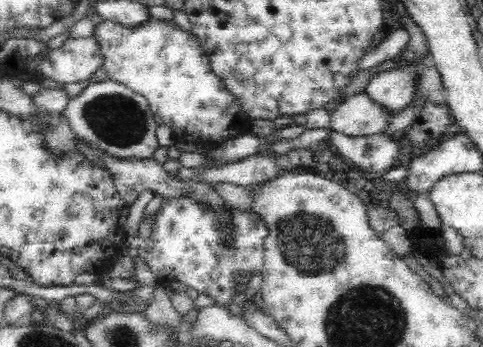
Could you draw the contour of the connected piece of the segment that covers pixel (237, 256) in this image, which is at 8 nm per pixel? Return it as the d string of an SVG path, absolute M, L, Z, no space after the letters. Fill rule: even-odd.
M188 196L167 198L149 222L149 228L148 236L135 242L138 256L148 272L154 274L161 284L180 282L187 288L194 288L200 296L208 296L216 307L224 309L232 306L234 298L243 291L242 286L245 288L250 278L261 271L265 241L270 234L268 225L253 208L240 210L234 206L231 208L228 202L222 201L219 206Z

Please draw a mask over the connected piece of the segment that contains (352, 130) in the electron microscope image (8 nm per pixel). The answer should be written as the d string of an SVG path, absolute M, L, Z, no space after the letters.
M365 92L343 100L330 112L330 128L346 136L370 136L384 130L388 116L371 103Z

